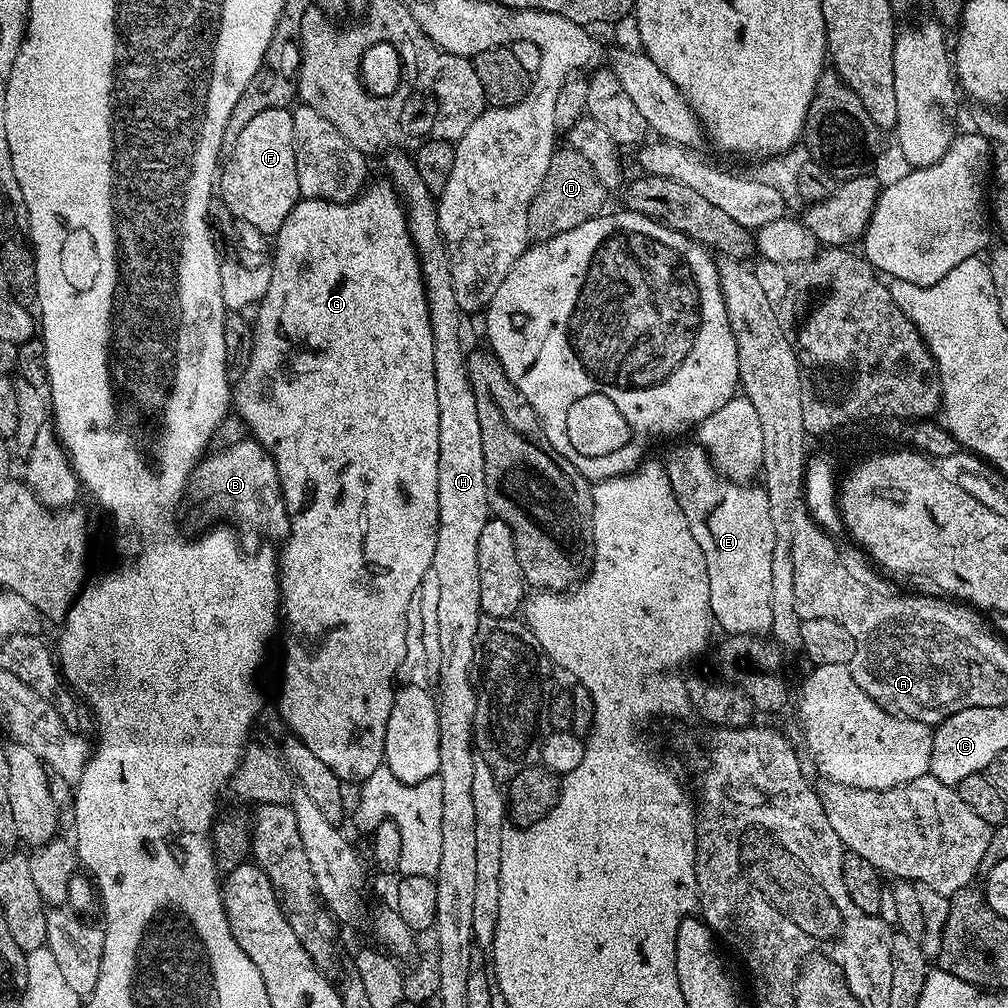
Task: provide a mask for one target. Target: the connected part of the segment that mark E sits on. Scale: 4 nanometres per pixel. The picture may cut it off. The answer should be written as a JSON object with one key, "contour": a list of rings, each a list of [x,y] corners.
{"contour":[[[703,447],[688,448],[676,461],[670,464],[670,475],[672,478],[672,490],[682,501],[684,517],[690,526],[690,534],[694,534],[694,542],[702,546],[702,558],[706,558],[706,574],[710,578],[710,610],[712,611],[713,621],[720,624],[725,629],[725,633],[733,636],[764,636],[772,631],[772,603],[770,602],[770,593],[772,583],[774,583],[774,574],[770,571],[770,566],[774,562],[774,546],[776,545],[776,535],[774,534],[774,522],[770,518],[770,502],[766,498],[763,487],[753,485],[748,482],[737,482],[721,474],[716,465],[712,463],[712,457],[708,455]]]}

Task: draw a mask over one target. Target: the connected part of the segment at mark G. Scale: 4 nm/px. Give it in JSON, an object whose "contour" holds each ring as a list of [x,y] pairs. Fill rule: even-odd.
{"contour":[[[381,178],[377,184],[375,182],[369,183],[364,191],[348,204],[335,204],[329,200],[305,200],[301,198],[294,206],[294,210],[290,210],[286,222],[282,222],[282,226],[275,234],[274,251],[271,253],[270,263],[272,266],[270,290],[266,290],[266,294],[255,309],[255,312],[257,312],[256,320],[254,316],[254,323],[252,324],[250,362],[246,362],[246,370],[242,370],[242,374],[235,377],[232,390],[232,408],[235,415],[239,416],[240,421],[247,426],[251,439],[259,442],[274,458],[278,478],[280,479],[280,489],[284,491],[284,505],[290,518],[290,530],[282,544],[284,549],[281,547],[278,552],[280,612],[286,621],[282,628],[282,636],[284,632],[284,681],[280,684],[280,716],[284,719],[285,726],[288,727],[287,731],[291,735],[297,736],[302,742],[306,742],[306,746],[310,746],[310,750],[314,750],[314,755],[317,758],[322,758],[322,762],[326,762],[326,766],[330,766],[330,770],[334,770],[334,774],[341,782],[348,782],[348,780],[361,782],[384,764],[386,718],[390,718],[394,695],[392,679],[394,681],[397,679],[400,663],[406,654],[406,622],[408,621],[410,598],[414,598],[414,590],[418,590],[422,578],[432,570],[434,546],[438,538],[438,394],[434,390],[434,336],[430,330],[424,276],[420,273],[420,257],[416,255],[416,247],[410,238],[408,213],[404,211],[404,202],[391,183],[384,178]]]}

